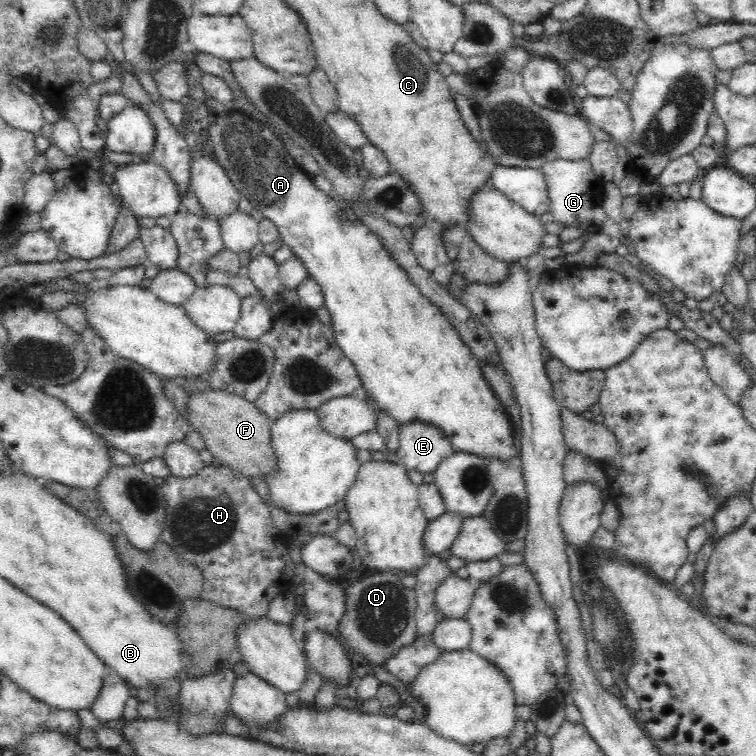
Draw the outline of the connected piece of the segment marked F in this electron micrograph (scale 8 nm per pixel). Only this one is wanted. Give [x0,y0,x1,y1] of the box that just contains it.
[188,389,278,479]

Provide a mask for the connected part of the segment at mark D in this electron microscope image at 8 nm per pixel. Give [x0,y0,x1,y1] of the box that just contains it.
[339,571,418,666]

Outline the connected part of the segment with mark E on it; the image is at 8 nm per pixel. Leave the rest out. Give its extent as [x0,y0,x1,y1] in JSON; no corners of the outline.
[396,421,454,475]

